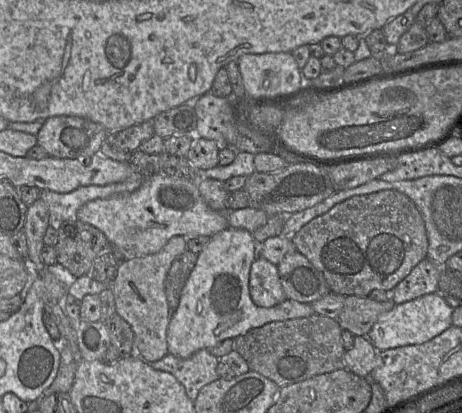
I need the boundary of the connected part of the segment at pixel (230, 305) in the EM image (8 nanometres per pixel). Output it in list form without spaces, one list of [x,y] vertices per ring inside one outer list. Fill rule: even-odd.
[[[228,227],[211,237],[205,248],[198,253],[196,264],[181,292],[178,308],[171,315],[167,330],[168,353],[186,359],[199,350],[215,347],[226,339],[235,339],[246,334],[249,330],[267,323],[303,318],[315,314],[309,303],[287,299],[269,308],[254,305],[249,294],[248,284],[251,265],[257,257],[258,244],[252,233],[245,229]]]

